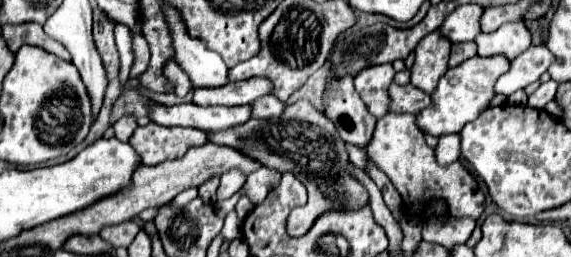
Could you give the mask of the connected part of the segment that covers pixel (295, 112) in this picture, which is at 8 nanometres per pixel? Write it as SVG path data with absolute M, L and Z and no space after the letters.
M299 100L293 106L289 106L281 118L271 118L271 120L251 118L247 124L241 124L237 128L209 134L209 140L215 144L233 146L243 154L255 158L263 166L277 168L281 174L293 172L305 182L309 192L309 202L305 208L301 208L297 220L289 222L287 226L289 236L303 236L311 228L315 218L325 210L333 210L333 208L357 210L365 206L369 200L367 190L357 180L353 180L345 170L349 158L345 152L345 144L337 136L333 122L305 100Z

